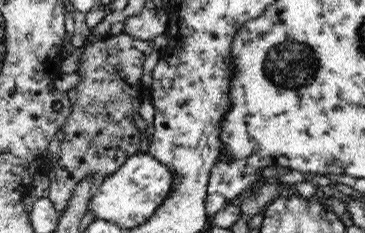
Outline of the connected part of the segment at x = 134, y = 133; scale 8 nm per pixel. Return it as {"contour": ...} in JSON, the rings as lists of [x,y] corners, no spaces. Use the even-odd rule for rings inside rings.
{"contour":[[[125,32],[120,34],[107,35],[100,38],[93,44],[88,45],[82,56],[81,67],[76,71],[81,75],[81,80],[75,88],[68,91],[70,102],[73,102],[72,116],[61,126],[64,132],[63,140],[60,141],[60,153],[56,170],[55,182],[51,182],[49,188],[49,200],[59,213],[65,212],[69,206],[71,192],[88,177],[96,180],[96,185],[112,176],[122,164],[139,151],[141,135],[134,123],[134,116],[139,113],[141,95],[141,77],[143,74],[143,64],[153,51],[155,45],[153,41],[136,40],[128,36]]]}

